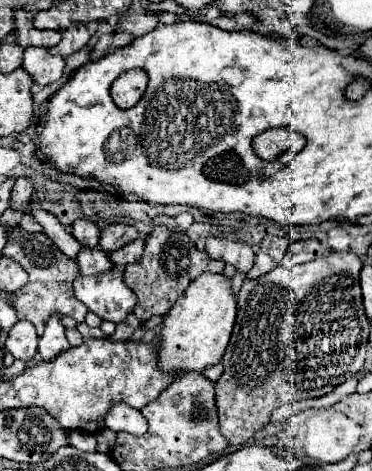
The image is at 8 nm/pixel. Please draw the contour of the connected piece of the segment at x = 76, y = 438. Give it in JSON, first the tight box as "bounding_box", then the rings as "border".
{"bounding_box":[70,430,96,452],"border":[[[72,430],[70,432],[70,446],[86,450],[86,452],[94,452],[96,450],[96,438],[92,434],[84,434],[80,430]]]}

